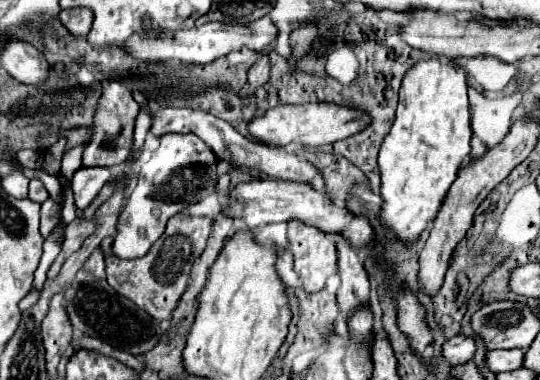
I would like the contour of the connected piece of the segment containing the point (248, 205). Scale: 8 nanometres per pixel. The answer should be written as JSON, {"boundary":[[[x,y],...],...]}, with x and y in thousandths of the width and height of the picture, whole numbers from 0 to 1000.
{"boundary":[[[469,471],[457,482],[443,482],[424,503],[420,545],[413,545],[413,561],[428,576],[446,576],[461,603],[491,587],[554,576],[569,592],[591,597],[609,618],[639,613],[639,629],[646,629],[646,639],[654,639],[657,655],[683,655],[691,634],[691,597],[680,582],[680,571],[661,571],[646,561],[639,545],[617,534],[609,513],[594,513],[594,503],[572,492],[572,482],[520,482],[517,471]]]}

